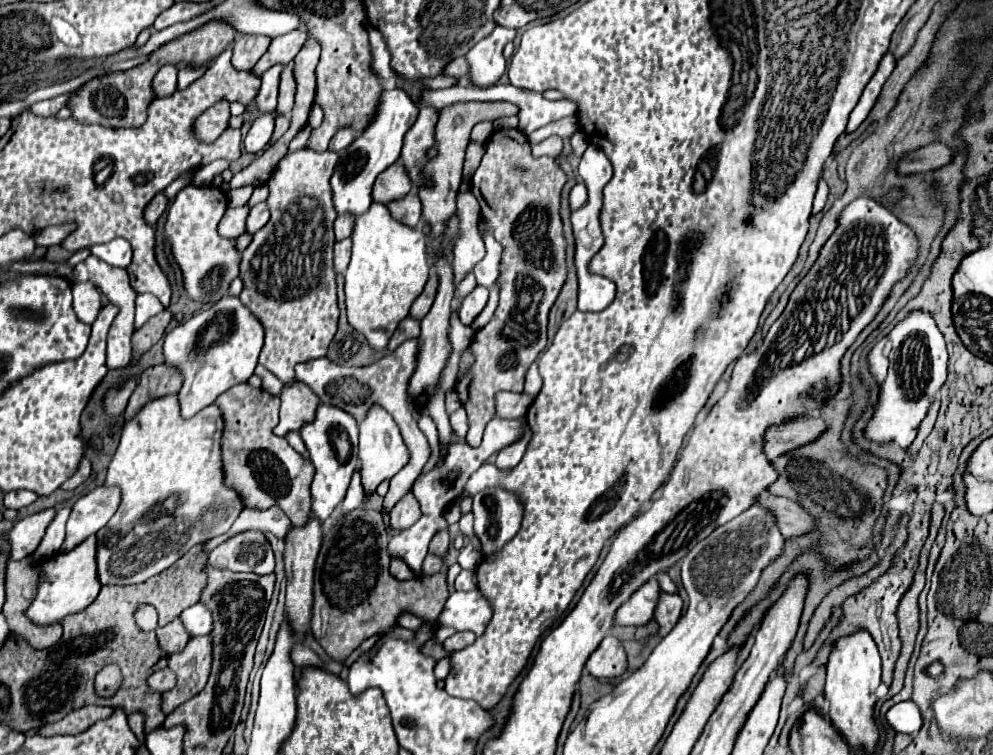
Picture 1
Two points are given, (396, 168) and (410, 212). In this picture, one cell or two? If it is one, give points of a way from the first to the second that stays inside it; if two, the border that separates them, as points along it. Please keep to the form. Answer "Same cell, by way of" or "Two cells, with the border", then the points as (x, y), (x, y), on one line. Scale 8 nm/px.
Two cells, with the border (387, 205), (391, 201), (398, 201), (400, 198), (406, 197), (413, 189)

